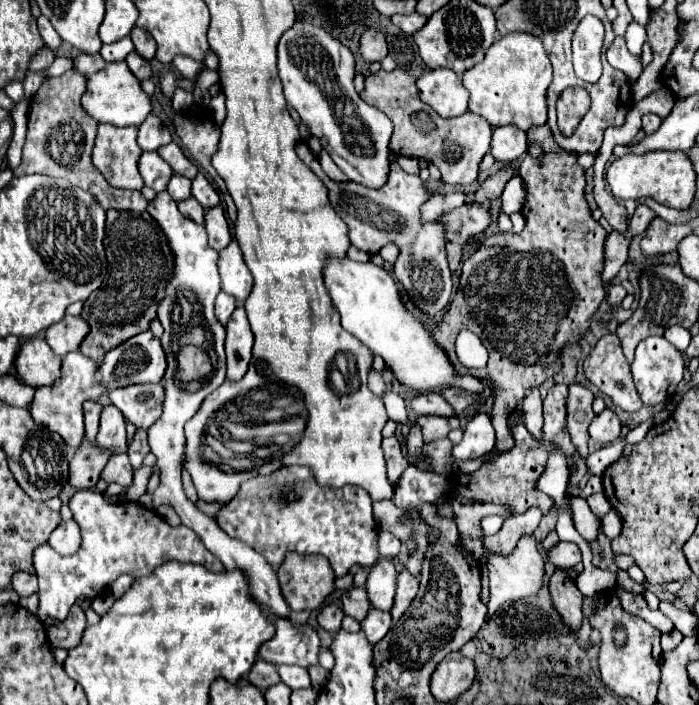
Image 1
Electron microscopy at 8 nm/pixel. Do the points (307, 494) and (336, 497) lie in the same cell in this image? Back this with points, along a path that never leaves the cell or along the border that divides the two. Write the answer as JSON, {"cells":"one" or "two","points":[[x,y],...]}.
{"cells":"one","points":[[327,491]]}

